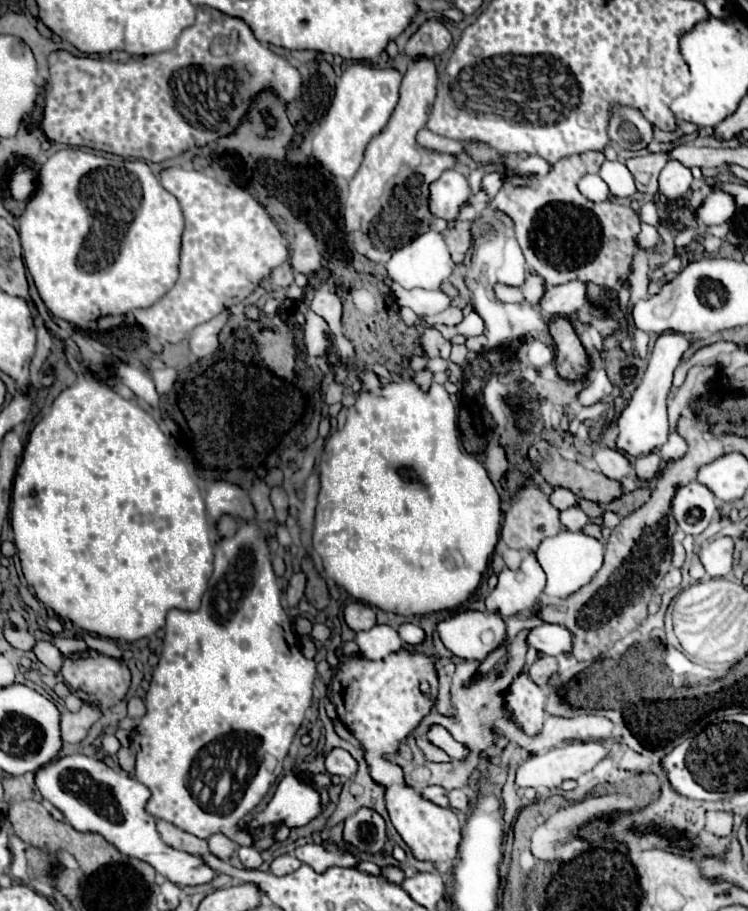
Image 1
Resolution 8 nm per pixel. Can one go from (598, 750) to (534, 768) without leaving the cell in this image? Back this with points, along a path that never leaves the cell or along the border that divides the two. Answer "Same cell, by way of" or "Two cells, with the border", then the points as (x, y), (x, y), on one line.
Same cell, by way of (566, 761)

